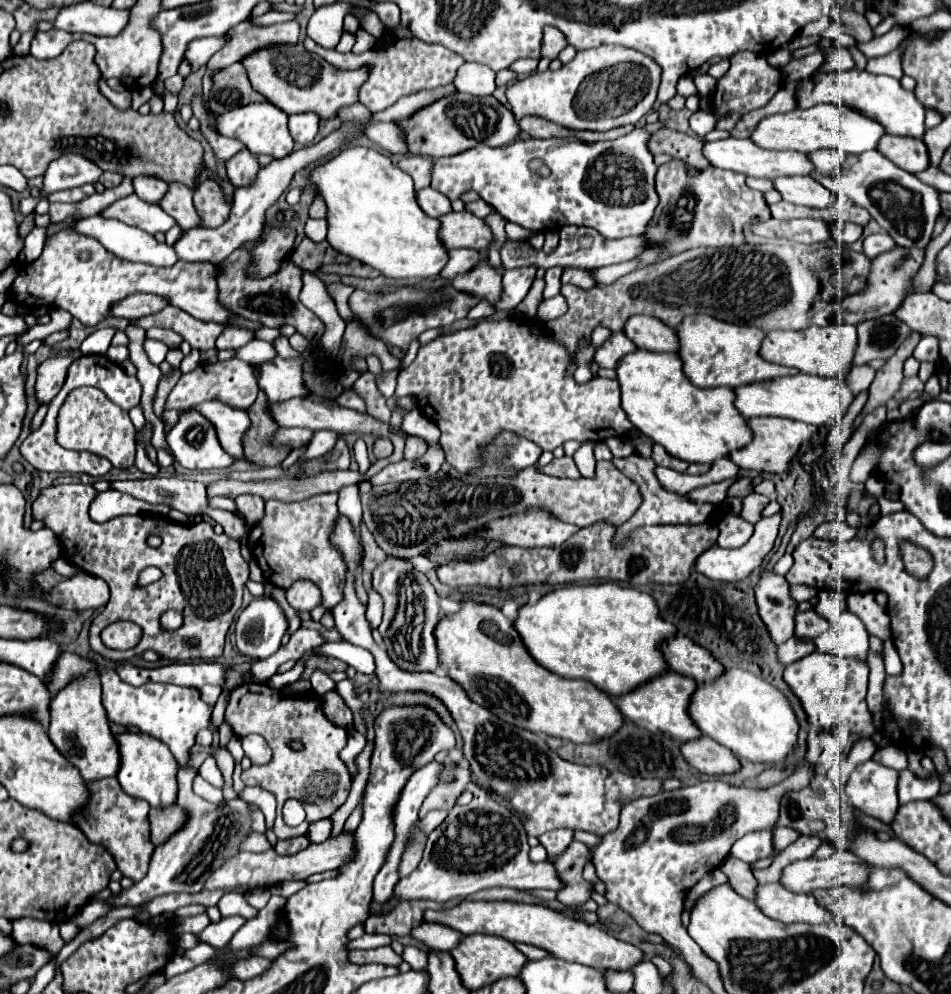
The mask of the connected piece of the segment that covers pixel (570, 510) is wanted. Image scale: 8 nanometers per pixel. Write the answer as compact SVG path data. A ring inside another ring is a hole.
M444 462L442 472L430 480L418 480L418 482L400 482L400 484L384 484L374 486L368 494L360 496L362 508L364 508L364 524L372 532L376 544L388 554L398 558L412 558L418 556L418 552L424 552L434 544L434 540L440 540L442 536L464 536L474 532L474 528L490 518L506 516L506 514L518 514L524 512L530 506L546 508L554 512L560 520L566 520L570 524L576 524L580 528L590 526L598 520L610 520L616 526L622 526L628 522L634 512L642 504L640 488L634 480L624 476L612 462L596 462L596 478L578 478L578 480L562 480L562 478L550 478L544 474L538 474L534 466L518 472L514 480L502 480L502 478L482 478L474 474L464 474L450 464Z

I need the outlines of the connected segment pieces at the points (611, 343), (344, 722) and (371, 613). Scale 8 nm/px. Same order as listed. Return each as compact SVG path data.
M612 332L608 340L596 348L594 362L602 368L614 368L614 362L618 362L626 352L634 352L634 344L622 336L622 332Z
M336 690L324 694L320 702L322 702L322 712L326 712L328 720L332 720L334 724L338 724L346 730L352 728L352 722L354 722L352 720L352 710L346 706L346 702L342 700L342 696Z
M368 590L368 596L370 596L370 602L366 608L366 620L370 624L370 630L376 630L376 626L382 620L382 598L378 596L376 590Z

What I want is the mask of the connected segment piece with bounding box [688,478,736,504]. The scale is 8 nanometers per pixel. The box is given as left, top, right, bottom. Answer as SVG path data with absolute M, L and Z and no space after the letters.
M728 478L728 480L722 480L718 484L708 484L708 486L702 486L702 488L688 492L688 496L694 496L694 500L706 500L708 504L722 504L726 498L726 490L734 482L736 482L736 478Z

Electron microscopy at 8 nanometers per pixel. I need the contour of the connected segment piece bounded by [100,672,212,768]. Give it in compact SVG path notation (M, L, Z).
M104 672L102 680L102 704L108 712L108 718L122 726L134 726L140 732L146 732L162 740L174 754L180 768L190 768L190 750L194 746L196 734L202 728L208 728L212 708L202 702L196 688L184 688L174 684L144 684L130 686L118 678L116 672Z

